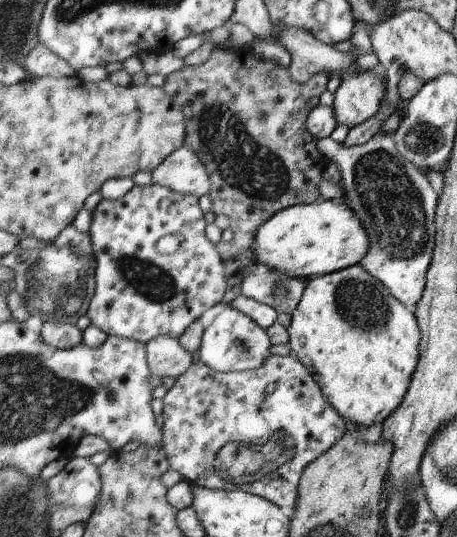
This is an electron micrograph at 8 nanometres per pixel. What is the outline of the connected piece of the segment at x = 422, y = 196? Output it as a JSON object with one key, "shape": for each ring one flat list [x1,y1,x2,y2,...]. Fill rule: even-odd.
{"shape":[[376,133,367,143,349,147,338,144,329,136,316,141,316,150,320,151,327,162,337,165,341,172,339,184,345,192,344,200,361,219,368,233,370,248,360,263,372,276,382,280,407,308,415,309,425,293,426,274,429,273,435,247,437,225,433,223,433,213,437,213,435,203,438,203,435,189,421,170,415,169,415,164,401,154,389,134]]}

